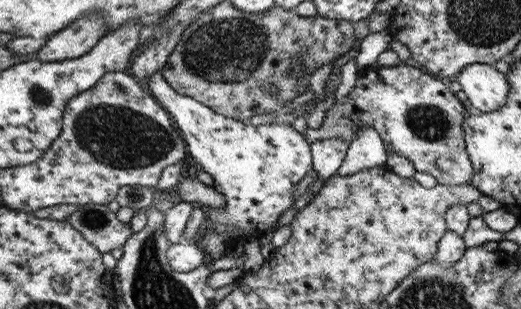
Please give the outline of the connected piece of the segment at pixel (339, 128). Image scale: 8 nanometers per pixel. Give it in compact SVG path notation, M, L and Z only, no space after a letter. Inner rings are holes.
M396 64L380 66L359 73L355 85L342 104L336 102L328 109L322 126L318 129L309 128L302 133L311 143L320 139L342 139L344 142L354 141L354 137L362 131L362 127L370 127L378 133L386 149L391 149L402 158L410 160L416 172L430 174L440 185L467 185L471 183L473 168L467 155L463 123L468 109L458 100L456 93L450 90L448 82L431 75L423 69Z

